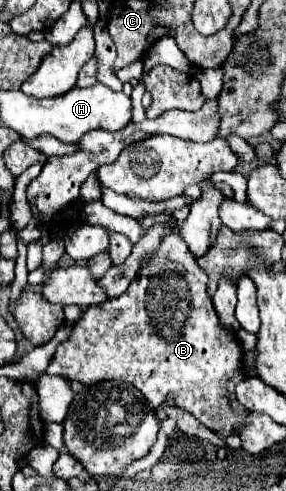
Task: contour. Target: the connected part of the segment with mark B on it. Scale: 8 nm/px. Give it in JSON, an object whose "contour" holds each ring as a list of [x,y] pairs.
{"contour":[[[146,215],[138,223],[142,235],[154,225],[166,227],[158,249],[140,263],[126,293],[106,301],[106,305],[88,307],[72,335],[58,345],[46,373],[80,385],[104,379],[124,381],[142,391],[152,407],[158,407],[172,393],[180,409],[190,411],[214,433],[238,433],[248,417],[248,411],[234,397],[234,387],[244,379],[240,373],[242,347],[234,335],[220,329],[206,293],[208,277],[184,245],[172,215]]]}

